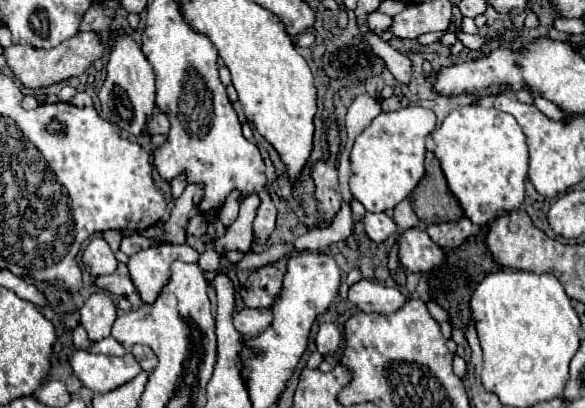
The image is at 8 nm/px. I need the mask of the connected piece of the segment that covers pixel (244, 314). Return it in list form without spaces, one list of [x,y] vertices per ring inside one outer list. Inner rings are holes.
[[[241,309],[233,313],[233,325],[243,337],[257,335],[271,325],[271,309]]]

